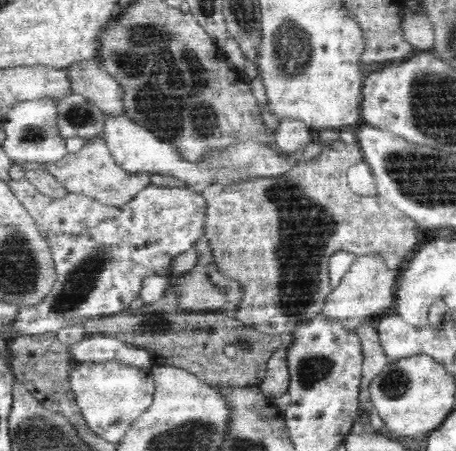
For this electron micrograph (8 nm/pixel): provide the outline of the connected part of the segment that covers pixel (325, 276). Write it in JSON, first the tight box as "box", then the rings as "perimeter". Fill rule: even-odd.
{"box":[201,140,430,334],"perimeter":[[[335,140],[330,144],[323,146],[322,151],[312,159],[300,162],[296,161],[290,171],[282,175],[269,178],[251,177],[243,182],[224,186],[220,183],[209,185],[204,188],[201,193],[206,198],[206,225],[204,225],[204,233],[209,241],[209,247],[212,250],[213,262],[218,266],[219,272],[233,281],[237,281],[241,285],[243,294],[241,295],[238,311],[234,315],[234,319],[254,327],[254,329],[264,334],[294,334],[307,320],[312,320],[321,315],[324,308],[324,301],[329,293],[332,293],[329,278],[329,259],[337,251],[344,250],[356,254],[356,257],[368,254],[380,254],[384,256],[388,267],[400,270],[400,264],[406,255],[410,255],[412,251],[418,249],[416,244],[416,231],[426,231],[430,226],[417,225],[403,211],[396,209],[387,202],[382,202],[378,197],[368,197],[368,195],[354,194],[347,180],[348,169],[352,165],[356,165],[364,160],[361,147],[358,143],[345,143],[343,140]]]}

